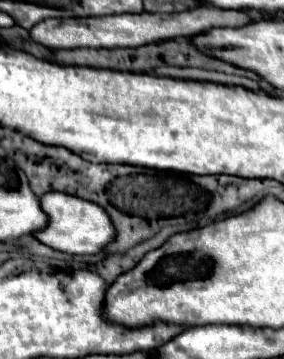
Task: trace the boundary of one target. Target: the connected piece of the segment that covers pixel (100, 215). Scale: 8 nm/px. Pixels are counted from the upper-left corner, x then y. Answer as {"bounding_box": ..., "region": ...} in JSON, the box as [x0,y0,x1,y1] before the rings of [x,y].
{"bounding_box":[36,191,118,255],"region":[[[54,191],[54,193],[46,193],[42,197],[42,207],[44,207],[44,211],[48,211],[48,217],[52,219],[52,223],[48,223],[48,227],[44,231],[40,231],[40,235],[36,235],[36,237],[52,249],[72,253],[72,255],[94,255],[94,253],[102,251],[104,247],[108,247],[118,235],[106,209],[100,207],[98,203],[86,201],[82,197]]]}

